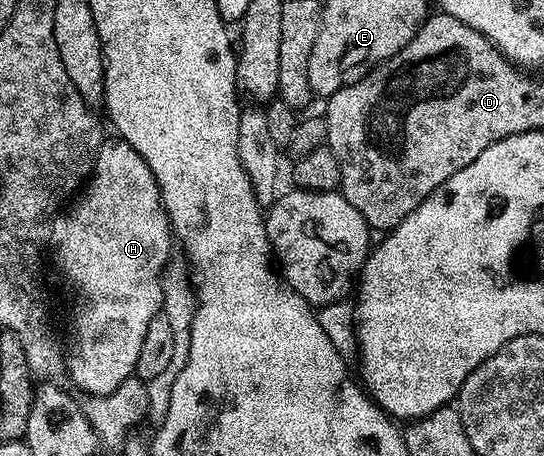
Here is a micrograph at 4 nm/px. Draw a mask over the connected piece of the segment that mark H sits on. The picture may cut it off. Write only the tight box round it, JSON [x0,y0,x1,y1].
[48,136,172,396]

